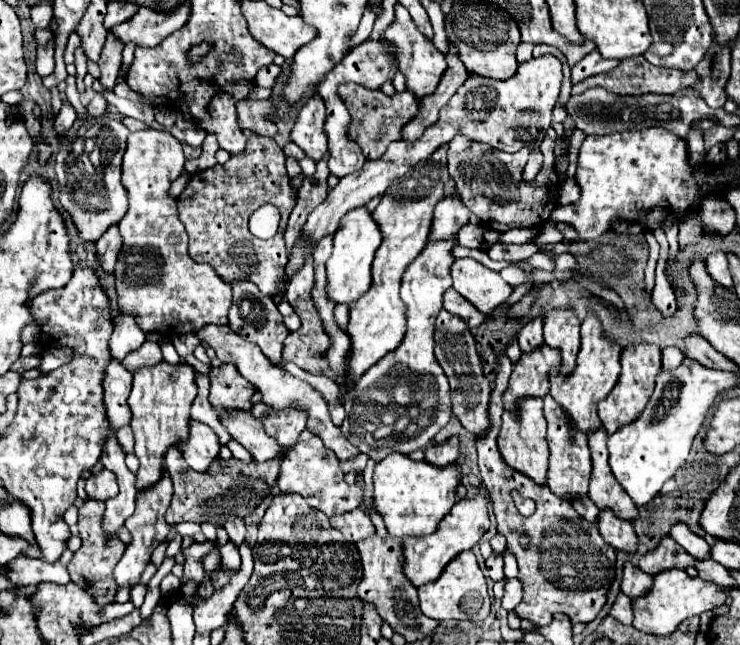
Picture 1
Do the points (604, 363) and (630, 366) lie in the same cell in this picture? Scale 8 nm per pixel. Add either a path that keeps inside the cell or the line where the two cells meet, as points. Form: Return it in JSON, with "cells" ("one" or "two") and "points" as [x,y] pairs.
{"cells":"two","points":[[602,427],[598,417],[597,406],[601,400],[607,398],[613,391],[619,379],[621,371],[620,355],[622,352]]}

